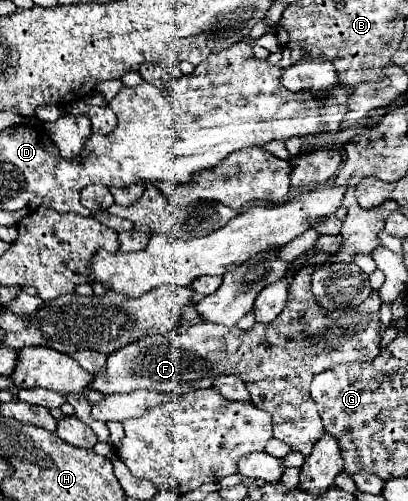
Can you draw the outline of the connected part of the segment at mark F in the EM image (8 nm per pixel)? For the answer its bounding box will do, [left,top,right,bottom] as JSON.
[89,264,381,456]

